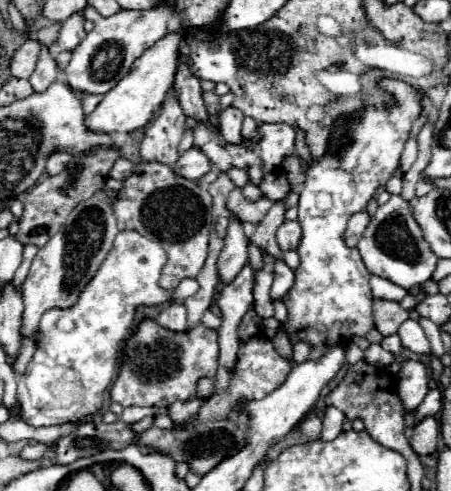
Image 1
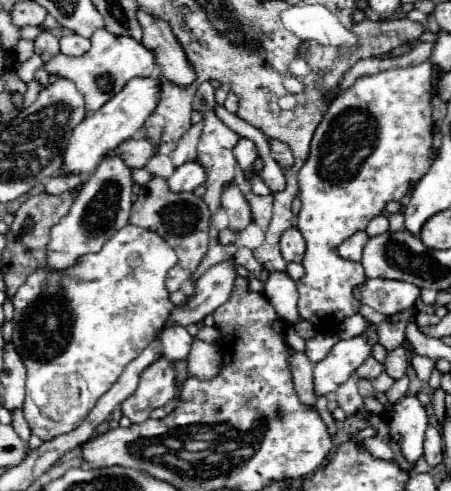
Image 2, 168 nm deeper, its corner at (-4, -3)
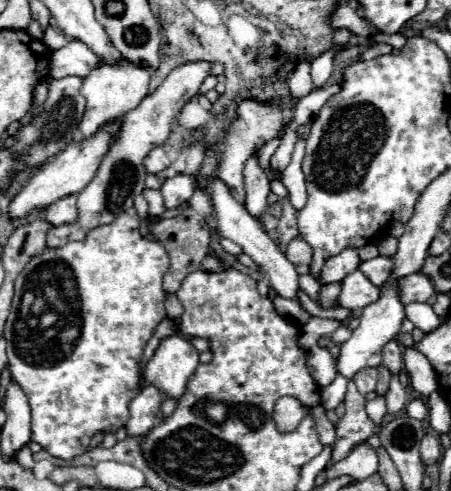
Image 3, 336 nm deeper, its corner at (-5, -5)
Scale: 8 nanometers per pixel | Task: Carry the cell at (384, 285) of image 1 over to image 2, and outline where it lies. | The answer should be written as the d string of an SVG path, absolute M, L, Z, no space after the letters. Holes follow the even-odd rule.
M373 278L357 288L357 298L373 310L391 316L413 306L419 298L419 288L409 282Z

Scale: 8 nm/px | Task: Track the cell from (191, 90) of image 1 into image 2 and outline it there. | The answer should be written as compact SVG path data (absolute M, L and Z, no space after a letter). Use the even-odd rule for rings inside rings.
M141 8L137 10L137 20L143 28L143 44L155 50L161 76L179 88L191 86L197 74L193 64L187 60L187 54L177 36L173 34L171 26L163 18L147 14Z

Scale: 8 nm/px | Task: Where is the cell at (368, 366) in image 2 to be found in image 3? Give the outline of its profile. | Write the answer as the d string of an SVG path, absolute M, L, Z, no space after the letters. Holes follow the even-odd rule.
M362 368L354 378L354 384L358 386L358 392L366 396L368 392L374 392L376 380L378 380L378 370L376 368Z

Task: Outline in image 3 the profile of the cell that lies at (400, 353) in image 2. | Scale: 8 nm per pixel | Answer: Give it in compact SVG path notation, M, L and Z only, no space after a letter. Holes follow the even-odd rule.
M398 374L390 380L390 390L386 394L386 408L390 414L398 414L406 408L406 392L398 380Z

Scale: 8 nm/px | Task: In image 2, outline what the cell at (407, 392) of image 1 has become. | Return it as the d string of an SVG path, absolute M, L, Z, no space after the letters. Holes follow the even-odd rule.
M407 394L393 406L389 416L391 438L401 444L401 450L409 462L423 456L423 434L429 424L425 406L415 394Z

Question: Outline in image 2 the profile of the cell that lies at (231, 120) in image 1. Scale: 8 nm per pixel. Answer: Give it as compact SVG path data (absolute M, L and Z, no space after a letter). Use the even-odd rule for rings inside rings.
M239 138L239 142L237 142L235 148L233 148L233 154L235 154L241 170L245 172L245 176L251 178L251 166L253 166L253 162L255 162L255 158L257 158L257 148L255 148L255 144L253 144L251 140L247 140L247 138Z

